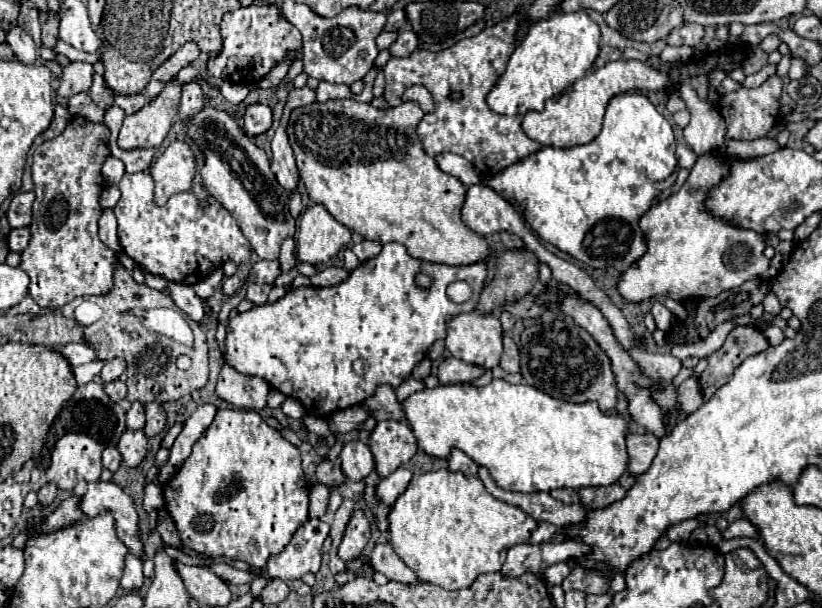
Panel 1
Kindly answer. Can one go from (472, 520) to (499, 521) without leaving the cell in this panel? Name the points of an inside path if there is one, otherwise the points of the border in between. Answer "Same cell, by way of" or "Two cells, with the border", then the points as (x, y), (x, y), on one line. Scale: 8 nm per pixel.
Same cell, by way of (486, 520)

